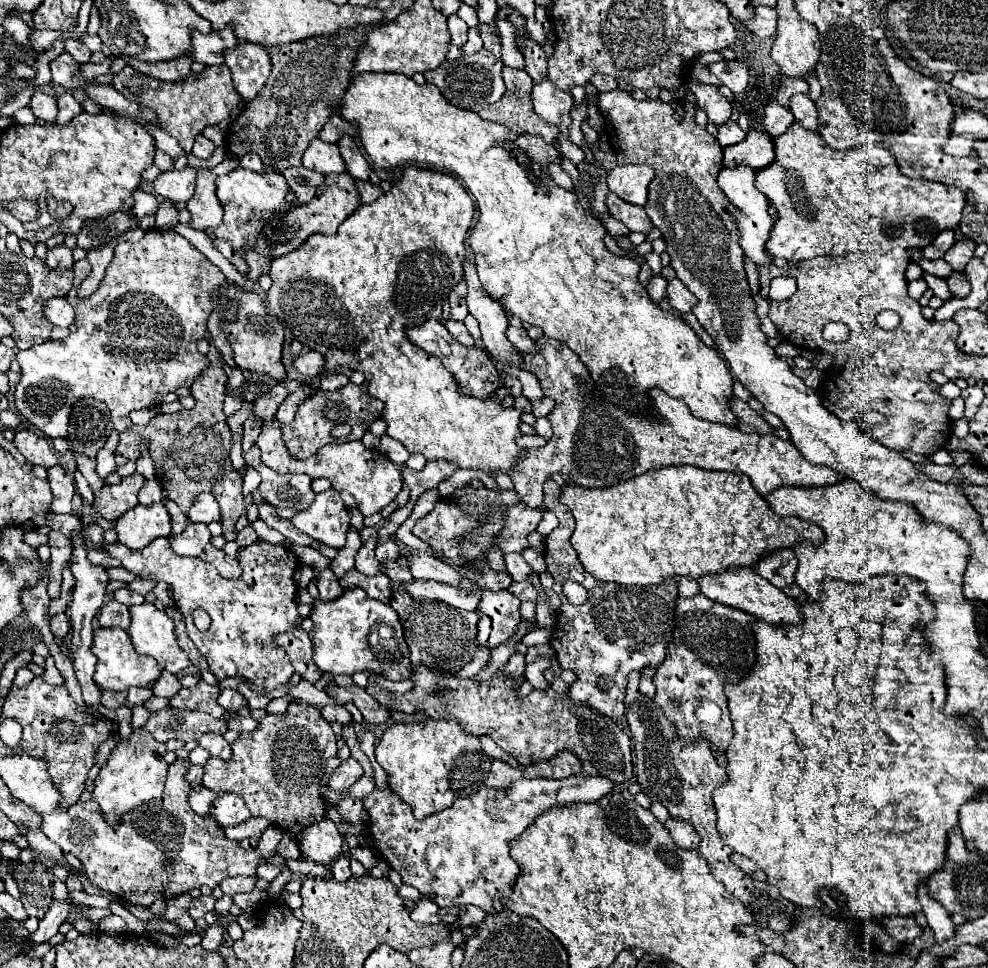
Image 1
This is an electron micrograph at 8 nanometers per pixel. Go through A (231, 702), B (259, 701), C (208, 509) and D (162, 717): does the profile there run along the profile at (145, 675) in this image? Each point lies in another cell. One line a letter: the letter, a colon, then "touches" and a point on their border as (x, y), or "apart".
A: apart
B: apart
C: apart
D: apart

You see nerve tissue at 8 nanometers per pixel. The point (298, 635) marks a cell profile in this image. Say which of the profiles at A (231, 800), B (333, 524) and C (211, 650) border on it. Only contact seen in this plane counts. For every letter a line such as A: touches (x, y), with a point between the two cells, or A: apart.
A: apart
B: apart
C: touches (283, 649)

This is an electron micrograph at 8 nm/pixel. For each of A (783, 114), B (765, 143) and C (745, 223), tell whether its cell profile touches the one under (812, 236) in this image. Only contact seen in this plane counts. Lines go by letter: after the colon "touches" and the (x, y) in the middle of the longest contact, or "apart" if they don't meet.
A: touches (785, 131)
B: touches (773, 157)
C: touches (759, 191)

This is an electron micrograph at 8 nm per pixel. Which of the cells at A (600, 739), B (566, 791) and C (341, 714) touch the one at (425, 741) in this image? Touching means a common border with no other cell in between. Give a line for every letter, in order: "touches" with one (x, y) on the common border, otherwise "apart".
A: touches (456, 721)
B: touches (430, 814)
C: apart

